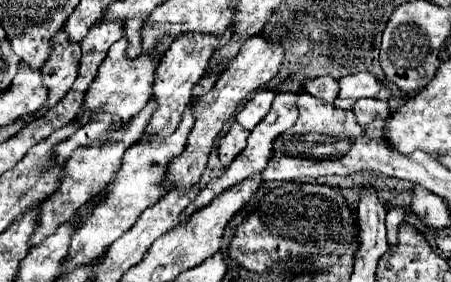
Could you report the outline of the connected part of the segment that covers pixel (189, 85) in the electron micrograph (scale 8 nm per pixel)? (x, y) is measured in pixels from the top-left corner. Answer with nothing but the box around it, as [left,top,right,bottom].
[143,34,219,138]

